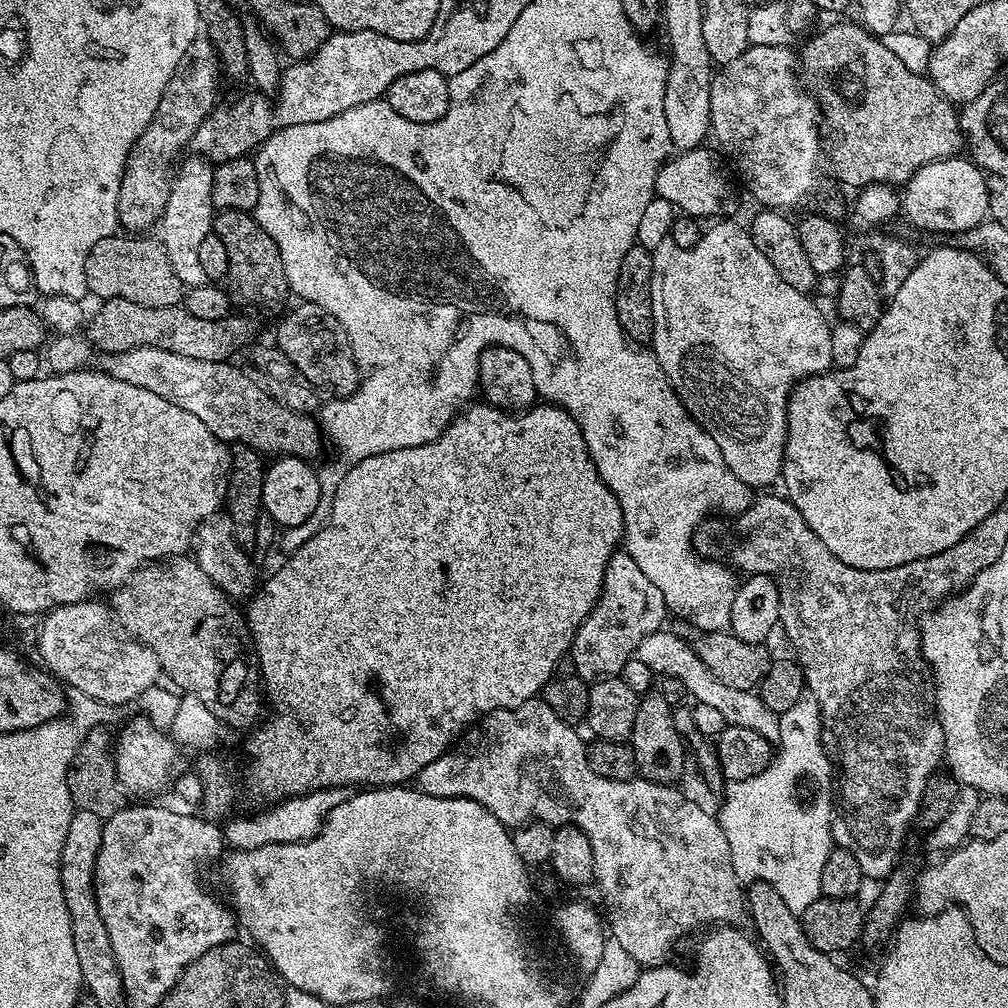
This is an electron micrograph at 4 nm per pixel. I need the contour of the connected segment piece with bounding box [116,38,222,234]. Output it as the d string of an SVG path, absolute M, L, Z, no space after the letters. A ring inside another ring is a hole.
M207 38L192 40L178 66L174 66L174 74L170 74L164 97L158 102L154 118L150 118L150 126L146 126L136 144L128 151L116 207L116 219L125 233L147 233L147 228L151 224L153 227L163 216L166 198L172 189L176 155L191 143L198 126L217 107L216 95L220 92L220 80L222 69L214 45Z

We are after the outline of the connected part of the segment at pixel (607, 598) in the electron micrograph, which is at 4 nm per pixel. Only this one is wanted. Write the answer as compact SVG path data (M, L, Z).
M627 550L613 552L604 571L596 606L572 640L570 660L572 656L575 675L581 676L585 682L619 677L628 659L631 661L635 657L642 638L661 631L668 615L662 590L642 574L638 562L634 562Z

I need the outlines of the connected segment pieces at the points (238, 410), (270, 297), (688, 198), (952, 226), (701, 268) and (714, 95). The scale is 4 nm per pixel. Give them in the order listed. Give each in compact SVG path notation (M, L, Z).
M154 346L110 352L99 358L99 371L122 382L130 382L130 386L150 390L174 402L174 406L182 410L190 410L198 422L206 422L219 440L248 444L261 454L276 452L272 454L298 456L306 461L313 459L316 443L322 440L321 425L311 415L288 408L275 395L267 396L250 377L231 368L231 363L219 360L202 362L198 358L170 354L170 350L158 350Z
M238 209L217 211L214 219L214 234L218 238L222 238L223 244L226 245L226 255L230 257L230 270L226 277L226 288L230 293L233 305L241 304L244 307L241 309L244 310L252 310L248 308L272 308L275 304L282 303L287 296L290 296L286 270L282 266L278 246L274 242L274 238L270 238L270 234L266 234L266 230L262 230L262 226L251 211L240 211Z
M708 147L687 149L675 155L678 157L674 156L665 161L655 176L656 195L666 198L681 213L697 218L714 216L719 212L721 206L726 212L734 206L734 190L726 170L727 163L715 147L712 147L713 149Z
M948 157L927 163L903 185L900 208L914 227L928 232L955 234L972 229L987 219L987 175L975 161L962 157Z
M716 224L712 229L701 235L698 246L690 250L682 250L669 238L663 240L658 247L651 249L654 262L652 275L653 289L658 293L653 295L654 310L657 312L656 332L652 336L651 351L656 353L661 370L672 383L676 396L684 403L684 409L700 424L701 428L712 433L718 442L718 450L722 450L722 458L730 466L730 470L742 482L746 482L753 489L759 490L763 484L777 483L784 466L784 443L788 437L788 396L792 389L802 380L810 376L818 376L832 368L830 358L830 320L816 309L813 298L807 292L794 290L794 286L782 282L782 274L770 266L770 261L762 255L762 250L754 246L752 236L747 227L739 228L736 224Z
M753 43L734 62L715 69L710 86L711 135L719 151L736 163L748 192L768 210L789 210L800 204L820 184L822 141L816 101L802 87L798 56L780 44Z

